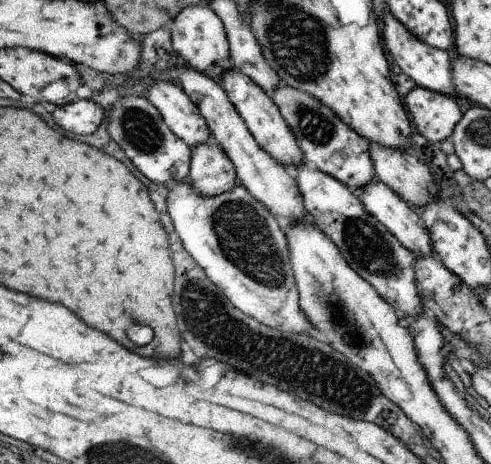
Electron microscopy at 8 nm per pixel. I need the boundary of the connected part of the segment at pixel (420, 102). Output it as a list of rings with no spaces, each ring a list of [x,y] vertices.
[[[412,88],[403,105],[416,130],[432,143],[448,140],[463,116],[455,98],[426,88]]]

